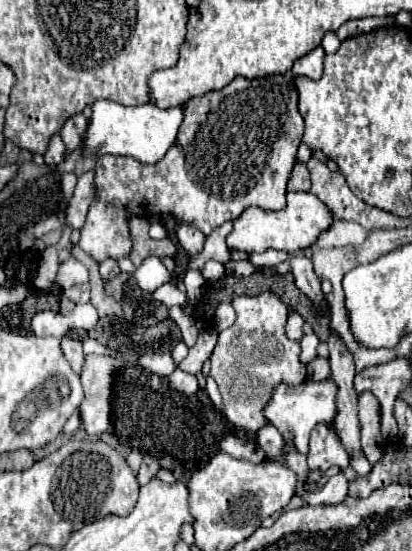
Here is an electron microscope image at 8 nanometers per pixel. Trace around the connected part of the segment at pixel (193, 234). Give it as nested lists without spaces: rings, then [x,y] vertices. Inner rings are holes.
[[[180,223],[178,231],[176,231],[176,237],[178,237],[178,243],[180,247],[190,253],[190,255],[198,255],[202,253],[202,245],[204,245],[204,233],[194,227],[192,223]]]

